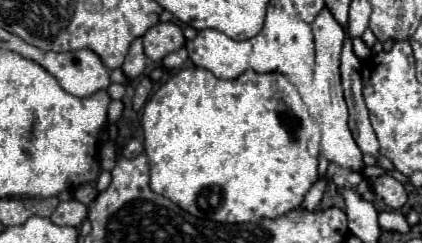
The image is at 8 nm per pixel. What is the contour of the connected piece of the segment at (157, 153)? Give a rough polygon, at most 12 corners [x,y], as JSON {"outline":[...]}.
{"outline":[[180,69],[152,189],[218,223],[298,209],[318,125],[282,73]]}

